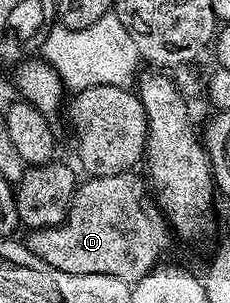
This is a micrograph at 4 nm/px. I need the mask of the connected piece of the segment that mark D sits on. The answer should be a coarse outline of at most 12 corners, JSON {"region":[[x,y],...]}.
{"region":[[90,177],[26,248],[72,275],[133,283],[172,230],[145,180]]}

